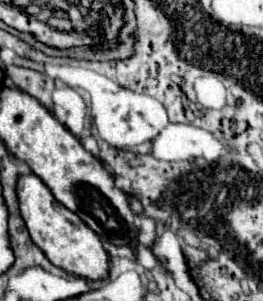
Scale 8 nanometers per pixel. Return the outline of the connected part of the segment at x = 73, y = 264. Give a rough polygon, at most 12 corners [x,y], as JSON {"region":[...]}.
{"region":[[35,174],[19,176],[31,240],[53,266],[109,278],[109,254]]}

